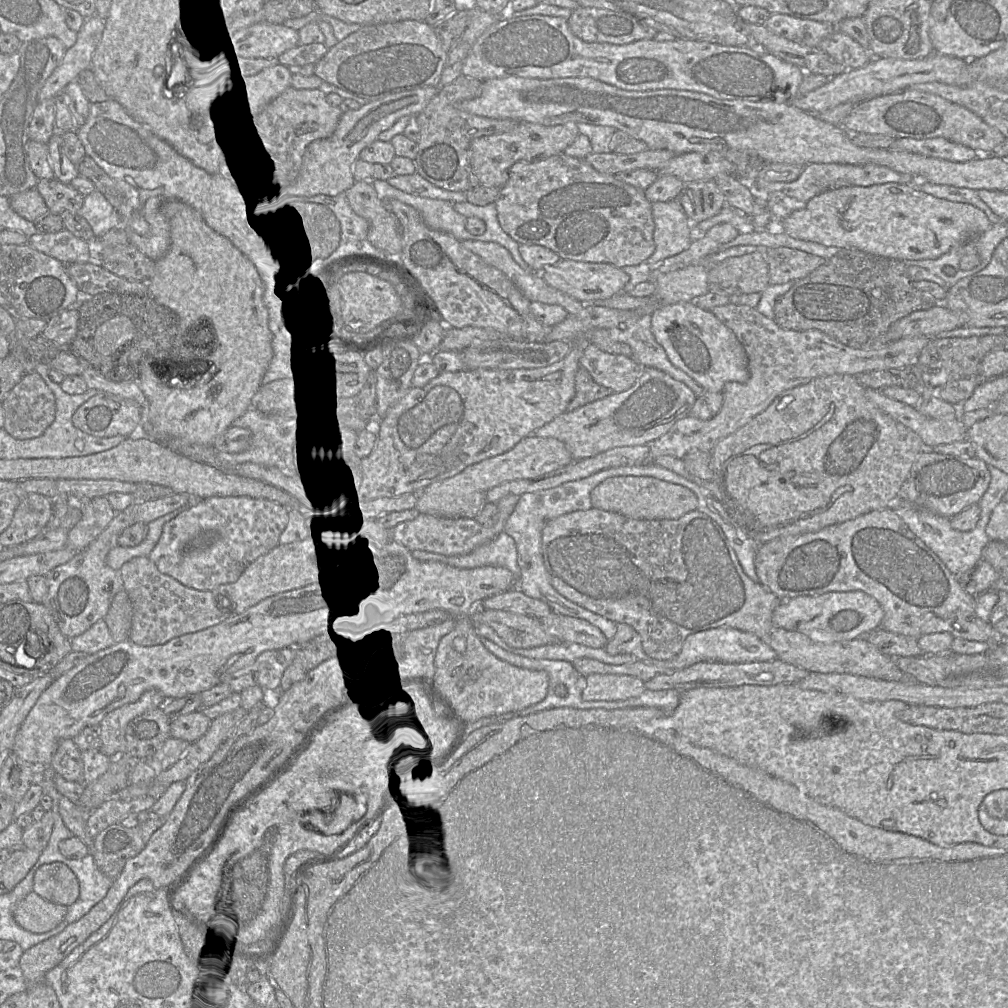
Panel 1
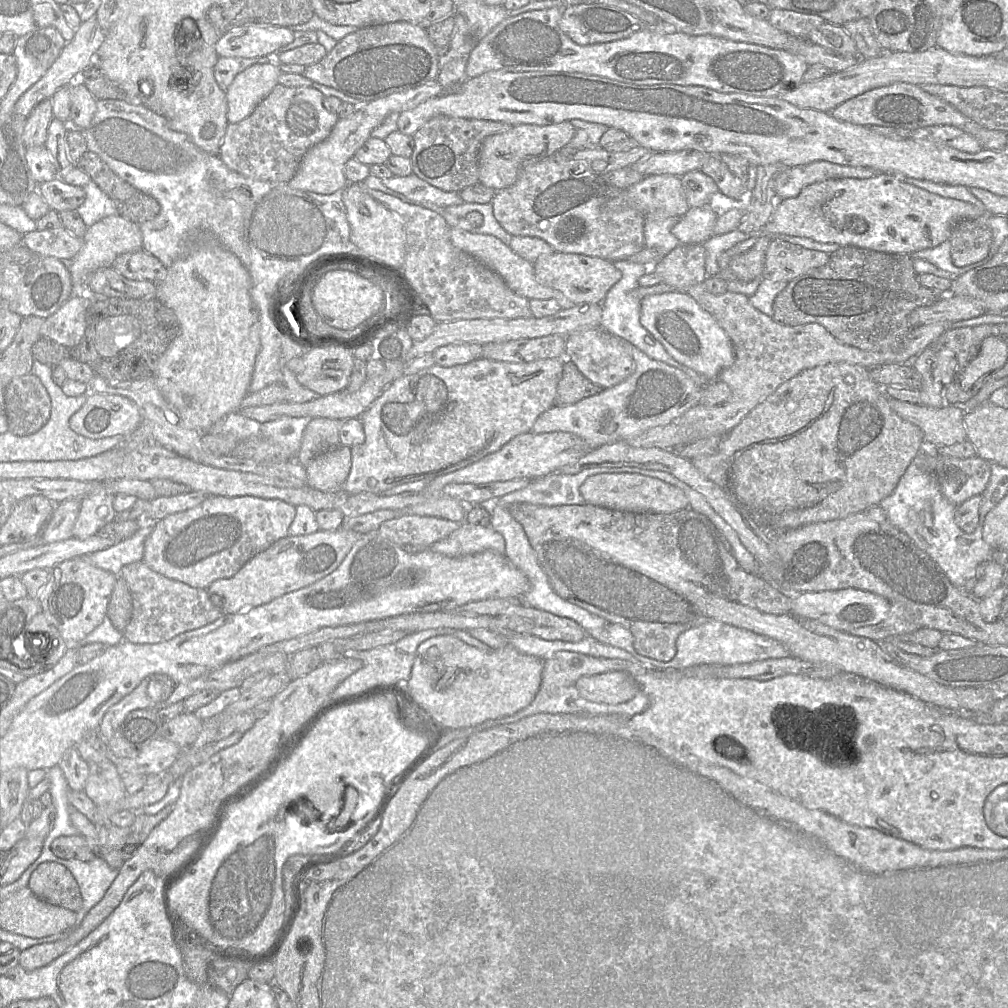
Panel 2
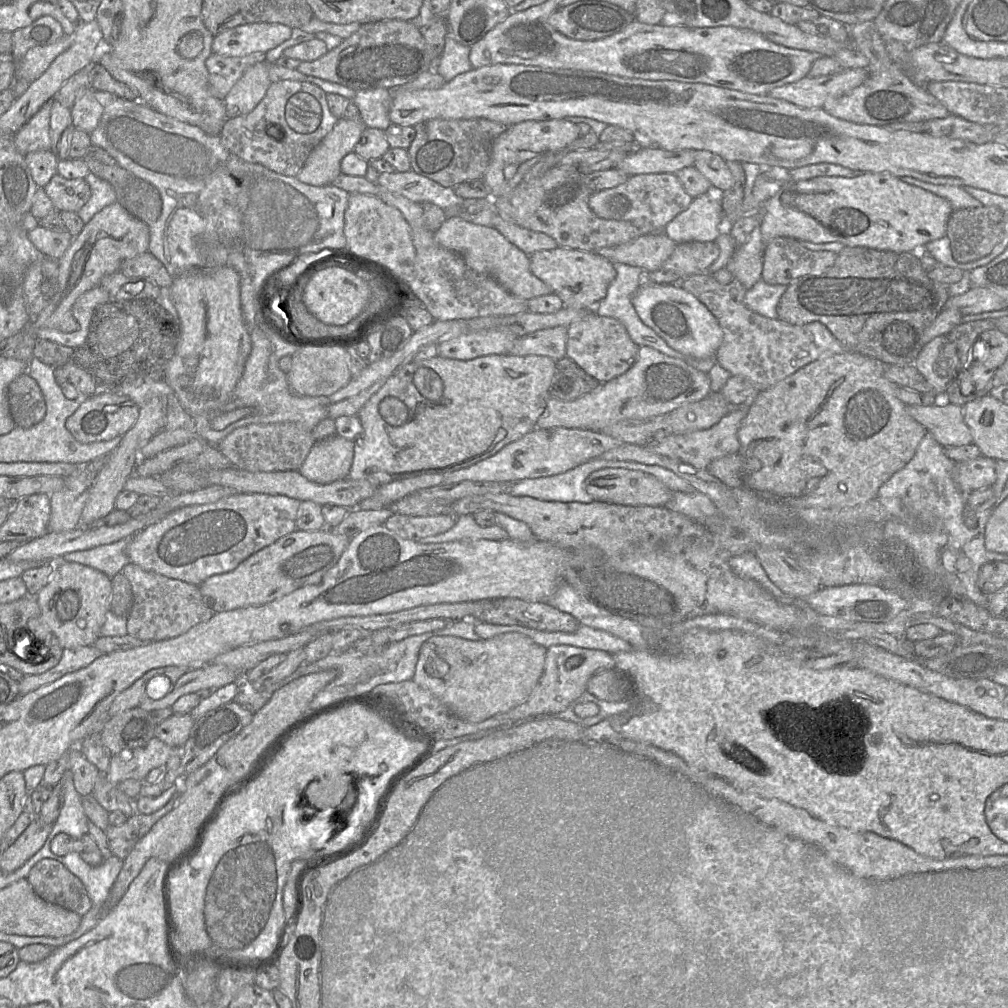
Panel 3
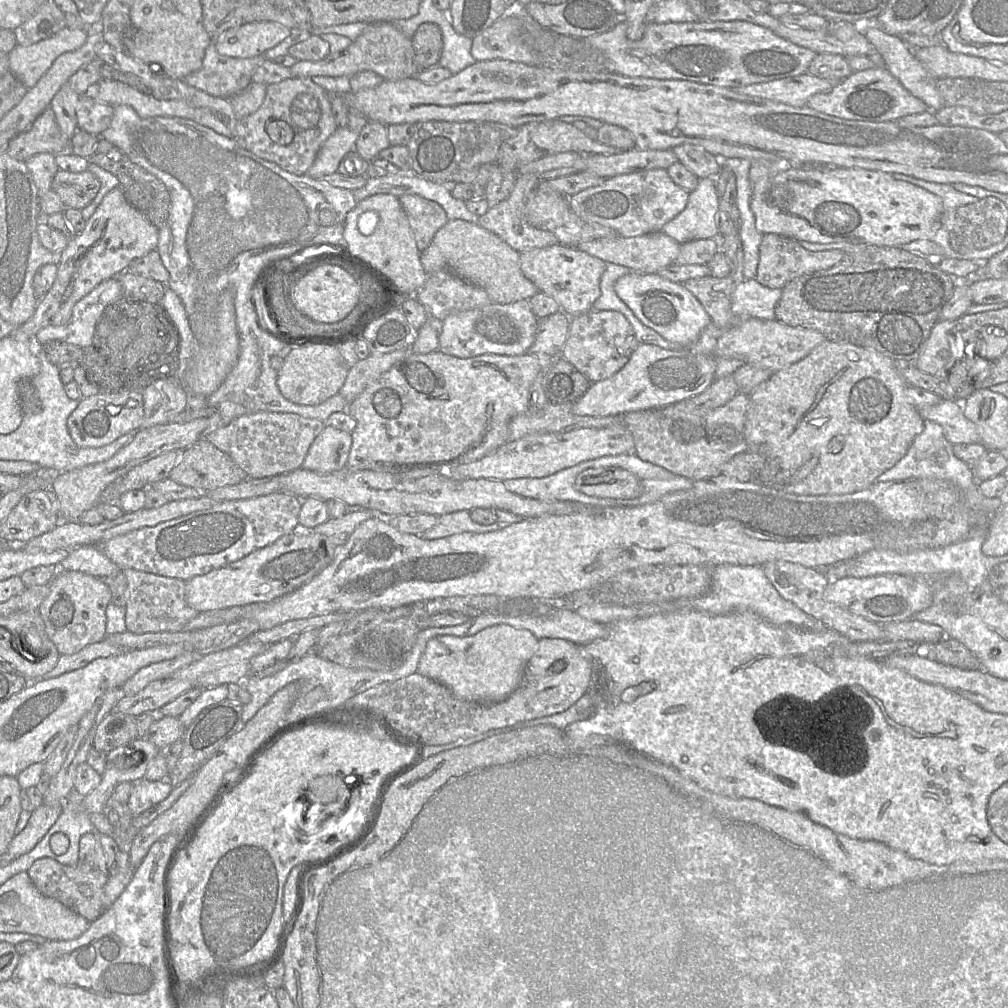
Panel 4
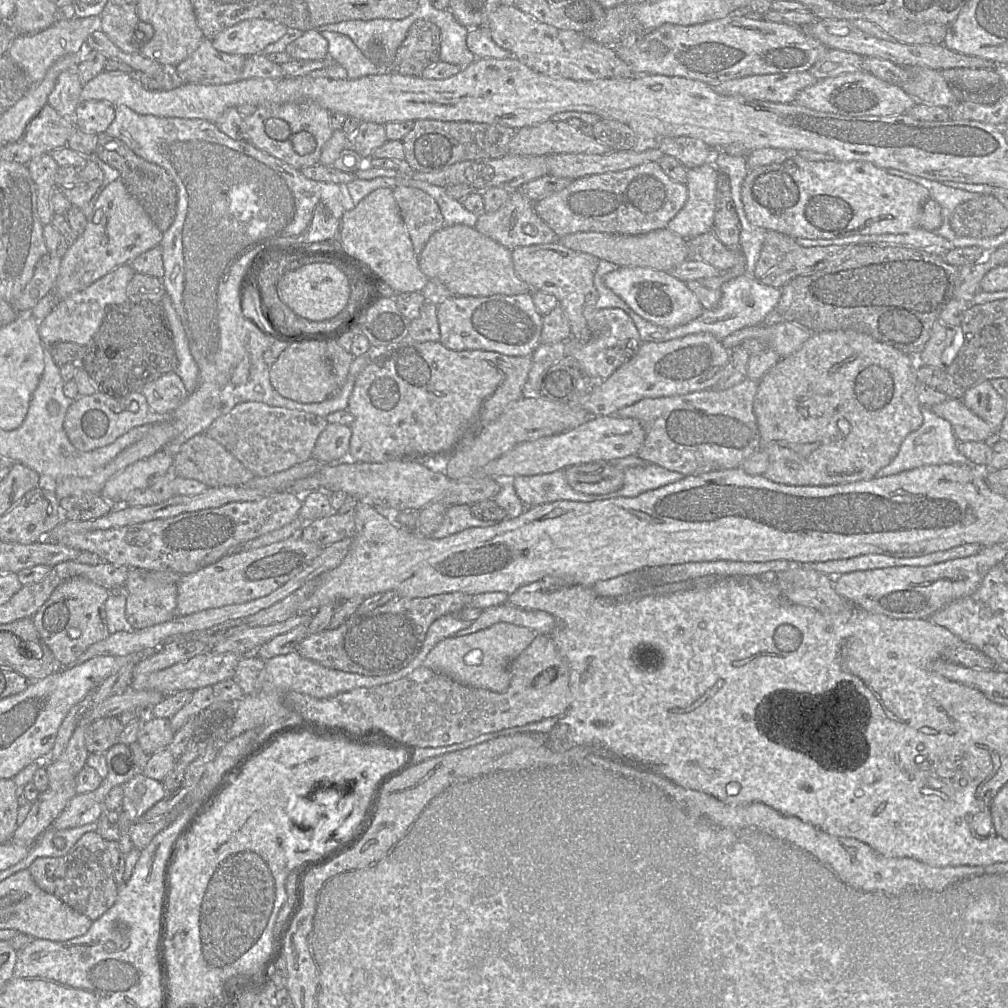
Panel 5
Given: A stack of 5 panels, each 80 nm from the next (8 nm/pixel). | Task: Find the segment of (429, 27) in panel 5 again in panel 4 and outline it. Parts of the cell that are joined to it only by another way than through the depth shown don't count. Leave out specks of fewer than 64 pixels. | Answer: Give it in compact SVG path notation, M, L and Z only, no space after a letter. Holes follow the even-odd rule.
M421 24L412 37L412 44L418 72L438 65L443 51L443 38L442 31L436 24Z

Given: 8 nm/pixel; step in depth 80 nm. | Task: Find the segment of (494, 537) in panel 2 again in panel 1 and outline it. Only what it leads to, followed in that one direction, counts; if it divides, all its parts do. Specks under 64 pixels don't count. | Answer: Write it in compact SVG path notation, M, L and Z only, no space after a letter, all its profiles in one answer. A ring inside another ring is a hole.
M501 532L492 541L477 547L473 552L466 555L446 556L443 554L426 552L421 550L412 551L412 555L417 562L441 562L443 564L456 568L477 568L483 566L496 566L504 568L508 570L511 575L512 588L513 583L515 583L516 579L518 579L519 577L518 553L515 542L510 536L506 535L503 532Z

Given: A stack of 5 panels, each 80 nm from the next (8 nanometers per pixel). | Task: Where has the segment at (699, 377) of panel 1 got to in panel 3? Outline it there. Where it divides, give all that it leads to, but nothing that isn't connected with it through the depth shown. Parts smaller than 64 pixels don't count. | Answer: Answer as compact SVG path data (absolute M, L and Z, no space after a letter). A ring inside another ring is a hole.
M643 279L632 303L641 321L683 355L697 359L709 358L715 356L722 344L723 331L716 317L680 284L656 284Z

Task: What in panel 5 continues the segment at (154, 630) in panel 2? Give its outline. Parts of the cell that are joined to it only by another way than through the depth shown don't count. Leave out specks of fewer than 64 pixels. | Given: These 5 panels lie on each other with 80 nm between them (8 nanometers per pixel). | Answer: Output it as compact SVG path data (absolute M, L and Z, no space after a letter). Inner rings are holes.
M130 569L125 583L126 618L134 629L144 629L175 617L177 583L146 580L147 571Z

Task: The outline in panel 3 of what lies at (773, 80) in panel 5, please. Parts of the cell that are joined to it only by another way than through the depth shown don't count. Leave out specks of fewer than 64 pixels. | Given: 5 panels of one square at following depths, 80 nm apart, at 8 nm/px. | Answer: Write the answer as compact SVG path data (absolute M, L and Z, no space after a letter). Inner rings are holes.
M867 68L843 70L819 77L805 76L797 82L772 89L768 95L802 108L823 108L829 99L849 93L867 77Z

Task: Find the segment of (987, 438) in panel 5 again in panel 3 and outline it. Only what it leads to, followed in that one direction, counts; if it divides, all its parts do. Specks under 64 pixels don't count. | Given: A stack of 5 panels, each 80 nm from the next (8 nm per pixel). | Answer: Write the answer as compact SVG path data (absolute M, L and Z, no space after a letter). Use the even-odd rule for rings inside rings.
M943 399L931 406L907 405L908 414L920 423L941 446L963 446L973 442L964 421L963 407Z

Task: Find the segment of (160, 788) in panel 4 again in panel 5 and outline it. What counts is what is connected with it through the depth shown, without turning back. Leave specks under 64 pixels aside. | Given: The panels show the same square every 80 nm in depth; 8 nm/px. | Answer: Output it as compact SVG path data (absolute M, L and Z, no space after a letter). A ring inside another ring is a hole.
M143 773L136 774L122 787L124 795L121 810L127 814L131 822L140 820L167 794L162 782L151 779Z

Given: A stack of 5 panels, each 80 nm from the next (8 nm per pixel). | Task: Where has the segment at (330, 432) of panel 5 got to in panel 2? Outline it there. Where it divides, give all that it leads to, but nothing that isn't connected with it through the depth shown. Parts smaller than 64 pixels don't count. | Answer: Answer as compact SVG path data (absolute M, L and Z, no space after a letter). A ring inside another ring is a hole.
M338 445L313 458L305 467L307 484L321 491L343 489L351 469L351 448Z

